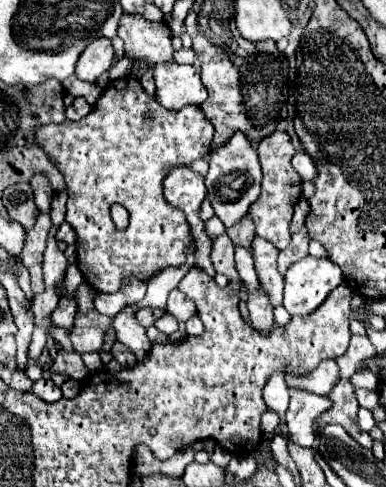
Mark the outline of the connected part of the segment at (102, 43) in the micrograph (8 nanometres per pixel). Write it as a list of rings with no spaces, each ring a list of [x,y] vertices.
[[[97,38],[93,40],[79,56],[77,60],[77,70],[75,76],[79,80],[87,80],[87,82],[95,82],[105,70],[109,70],[111,62],[113,62],[113,46],[111,40],[107,38]]]

